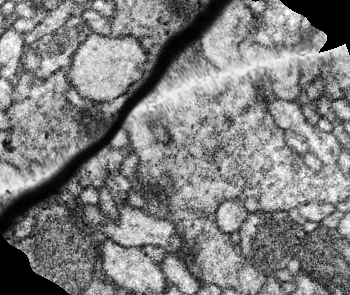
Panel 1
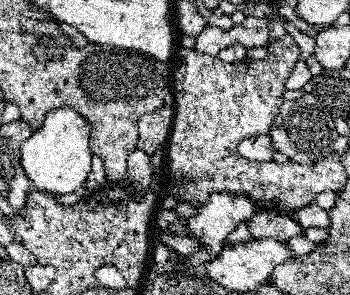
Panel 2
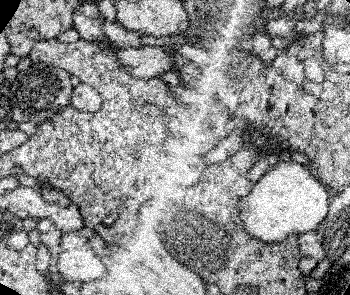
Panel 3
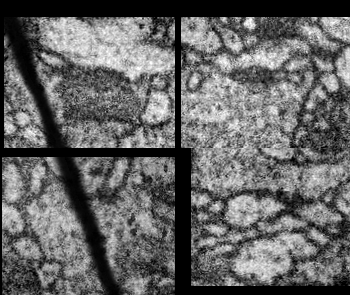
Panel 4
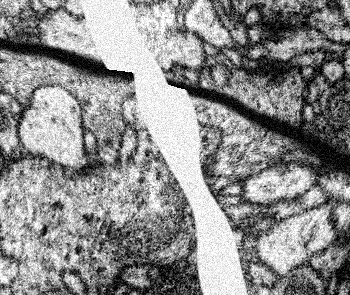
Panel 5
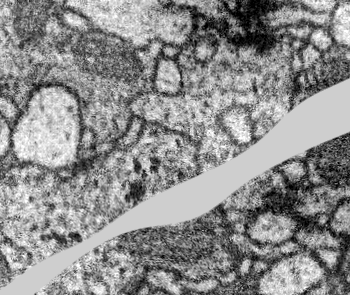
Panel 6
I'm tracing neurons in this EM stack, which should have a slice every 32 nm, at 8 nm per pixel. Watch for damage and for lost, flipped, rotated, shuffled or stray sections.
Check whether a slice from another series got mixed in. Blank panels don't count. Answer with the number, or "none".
none

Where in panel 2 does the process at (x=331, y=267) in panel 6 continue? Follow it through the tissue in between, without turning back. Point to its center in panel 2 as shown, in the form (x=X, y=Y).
(x=301, y=245)

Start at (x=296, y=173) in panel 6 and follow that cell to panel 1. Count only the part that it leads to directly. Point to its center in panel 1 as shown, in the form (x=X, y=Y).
(x=230, y=217)

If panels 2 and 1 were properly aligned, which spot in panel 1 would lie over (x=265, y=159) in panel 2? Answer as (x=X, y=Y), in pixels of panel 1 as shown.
(x=226, y=231)

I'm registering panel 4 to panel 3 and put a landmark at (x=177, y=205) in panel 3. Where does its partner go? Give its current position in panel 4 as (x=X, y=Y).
(x=123, y=117)

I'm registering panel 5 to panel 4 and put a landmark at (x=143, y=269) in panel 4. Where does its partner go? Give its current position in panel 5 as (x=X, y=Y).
(x=142, y=257)

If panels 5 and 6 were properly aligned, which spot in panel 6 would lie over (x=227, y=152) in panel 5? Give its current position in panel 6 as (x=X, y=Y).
(x=204, y=160)

